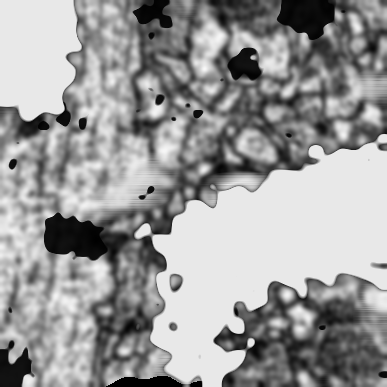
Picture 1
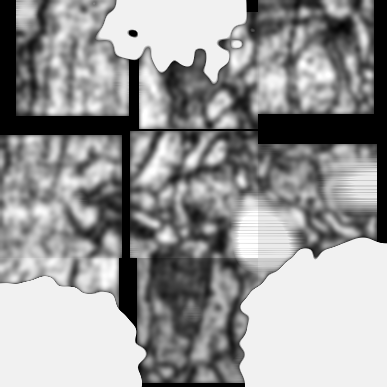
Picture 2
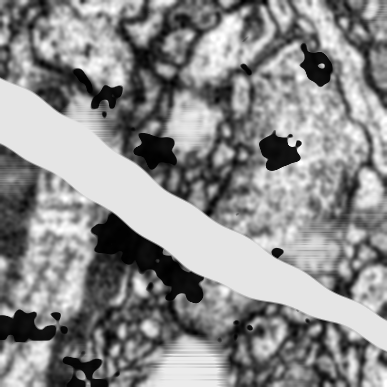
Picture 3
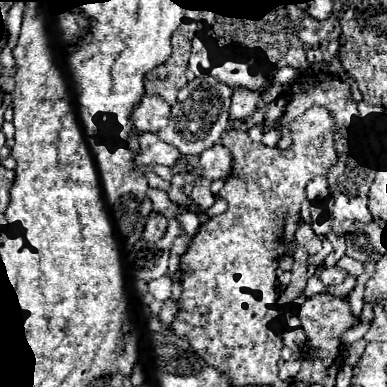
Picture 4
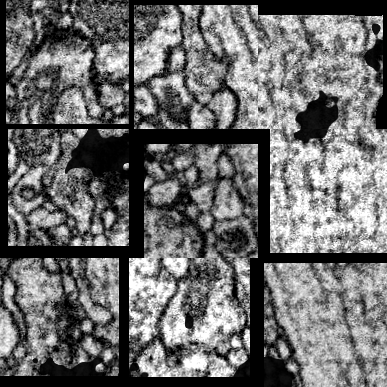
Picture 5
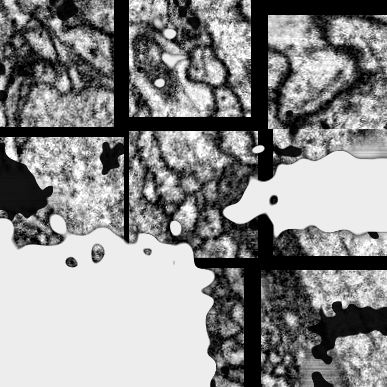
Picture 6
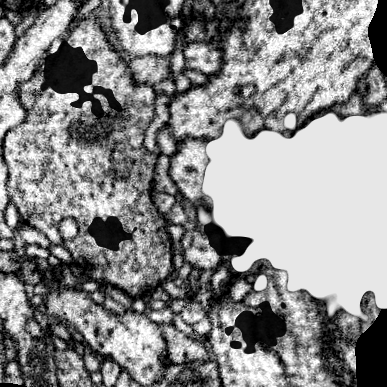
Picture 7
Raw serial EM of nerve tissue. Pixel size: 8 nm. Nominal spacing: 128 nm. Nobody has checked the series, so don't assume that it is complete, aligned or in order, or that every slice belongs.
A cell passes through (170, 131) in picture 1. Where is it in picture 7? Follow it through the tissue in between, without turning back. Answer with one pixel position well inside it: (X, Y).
(204, 251)

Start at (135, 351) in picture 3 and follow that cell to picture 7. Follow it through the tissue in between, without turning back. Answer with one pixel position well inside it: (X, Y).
(191, 314)

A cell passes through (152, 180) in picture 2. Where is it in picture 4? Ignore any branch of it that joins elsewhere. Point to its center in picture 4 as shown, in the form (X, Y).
(152, 115)

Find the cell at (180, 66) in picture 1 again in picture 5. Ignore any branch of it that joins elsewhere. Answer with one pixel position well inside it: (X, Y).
(200, 120)

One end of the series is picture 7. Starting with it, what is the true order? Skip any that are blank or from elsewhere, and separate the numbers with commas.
7, 3, 6, 4, 5, 1, 2

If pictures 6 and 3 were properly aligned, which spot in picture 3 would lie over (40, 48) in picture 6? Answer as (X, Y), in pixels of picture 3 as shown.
(338, 44)

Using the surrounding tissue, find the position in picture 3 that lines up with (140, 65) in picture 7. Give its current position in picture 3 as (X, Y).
(240, 50)

